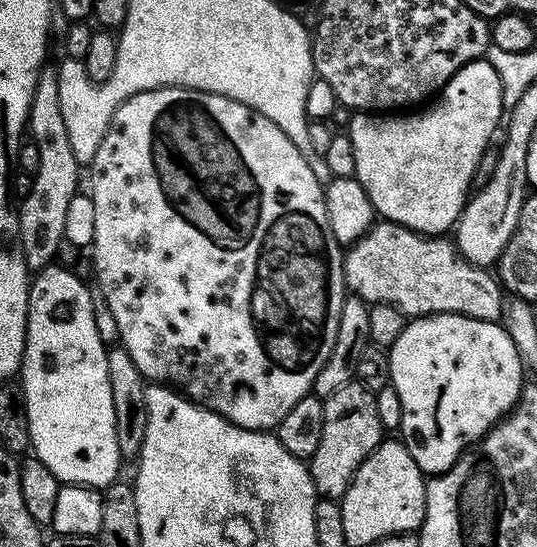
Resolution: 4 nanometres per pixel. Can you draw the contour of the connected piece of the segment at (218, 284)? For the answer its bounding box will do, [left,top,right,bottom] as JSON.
[89,86,345,431]

